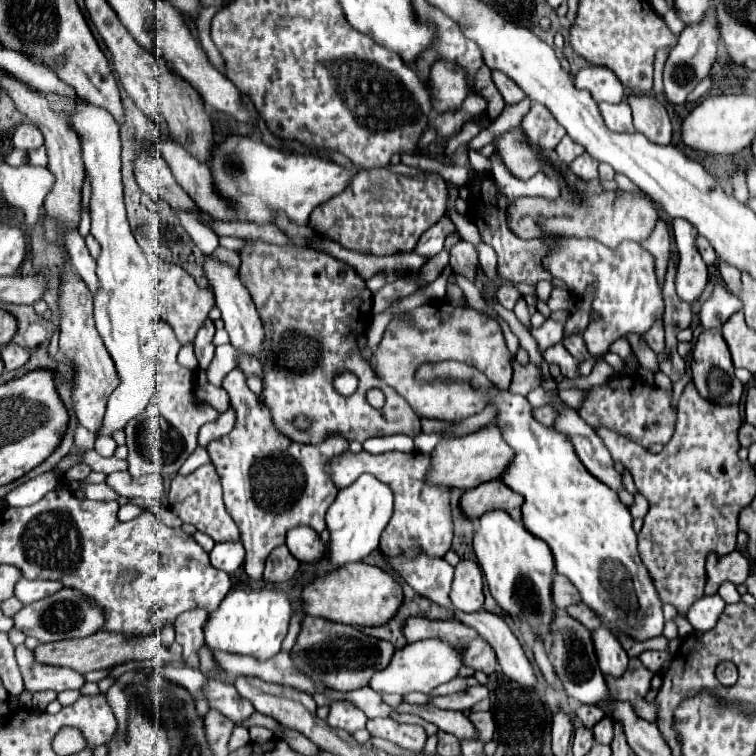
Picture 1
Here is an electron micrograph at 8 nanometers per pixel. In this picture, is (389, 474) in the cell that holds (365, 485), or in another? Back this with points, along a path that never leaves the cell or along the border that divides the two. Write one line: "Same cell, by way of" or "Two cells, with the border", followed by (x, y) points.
Two cells, with the border (339, 491), (353, 484), (362, 474), (367, 473), (391, 488), (393, 494), (393, 516), (386, 529), (382, 532), (381, 540), (379, 541), (379, 551)

